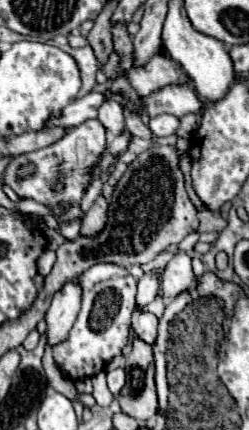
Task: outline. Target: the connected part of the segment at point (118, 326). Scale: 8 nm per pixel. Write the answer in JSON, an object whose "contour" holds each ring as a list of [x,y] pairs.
{"contour":[[[114,263],[92,265],[80,277],[80,285],[84,295],[78,319],[72,325],[68,339],[52,347],[56,367],[64,377],[72,381],[86,379],[104,371],[106,363],[122,355],[122,349],[130,337],[130,319],[136,307],[136,281],[120,265]]]}

